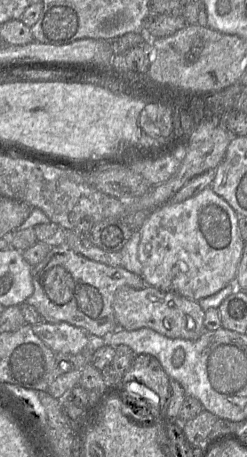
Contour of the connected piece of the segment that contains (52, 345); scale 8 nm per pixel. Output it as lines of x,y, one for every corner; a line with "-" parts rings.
66,322
32,325
34,334
55,354
78,354
87,345
87,333

